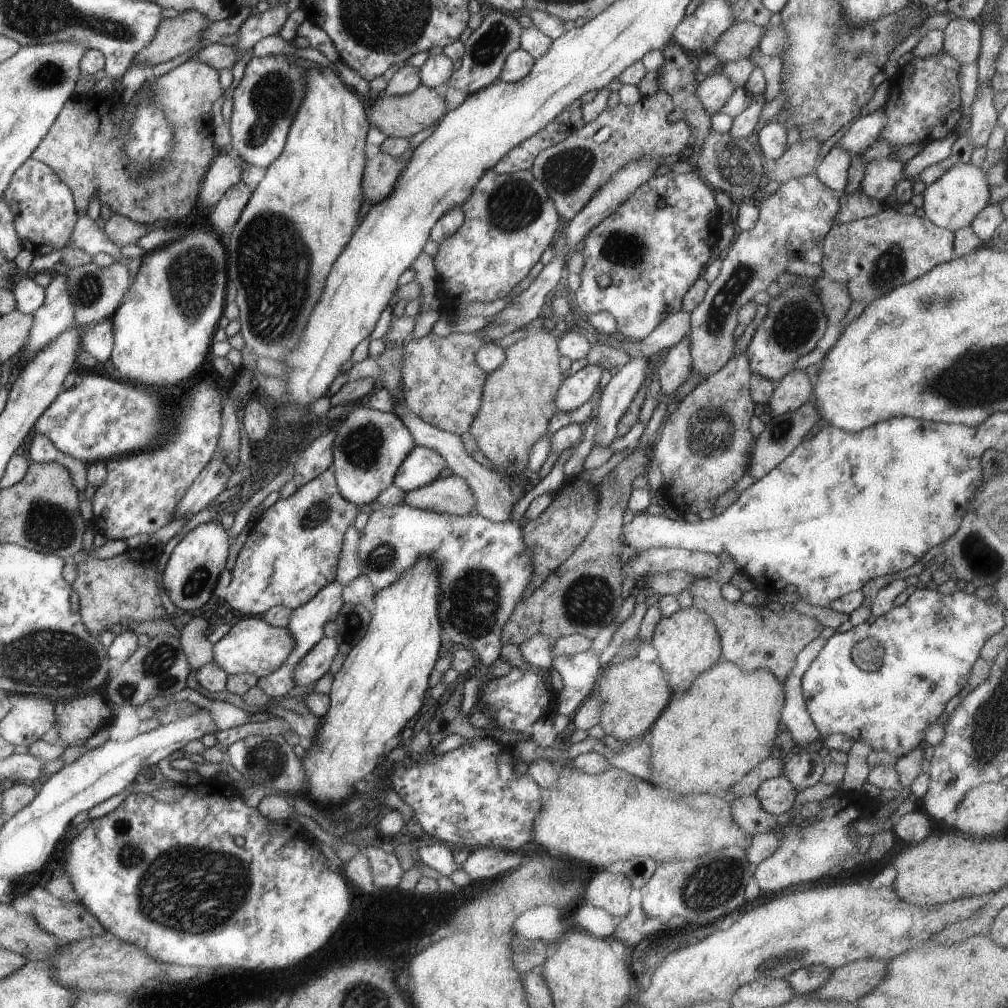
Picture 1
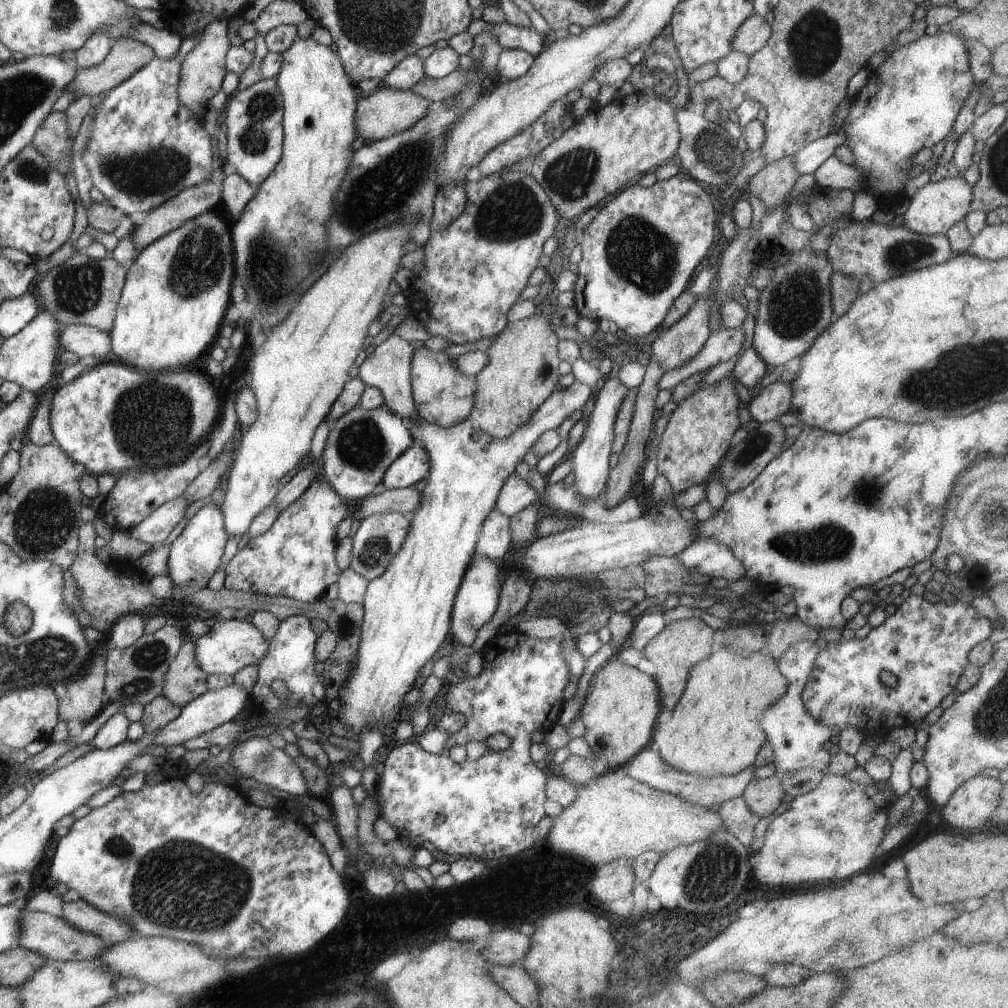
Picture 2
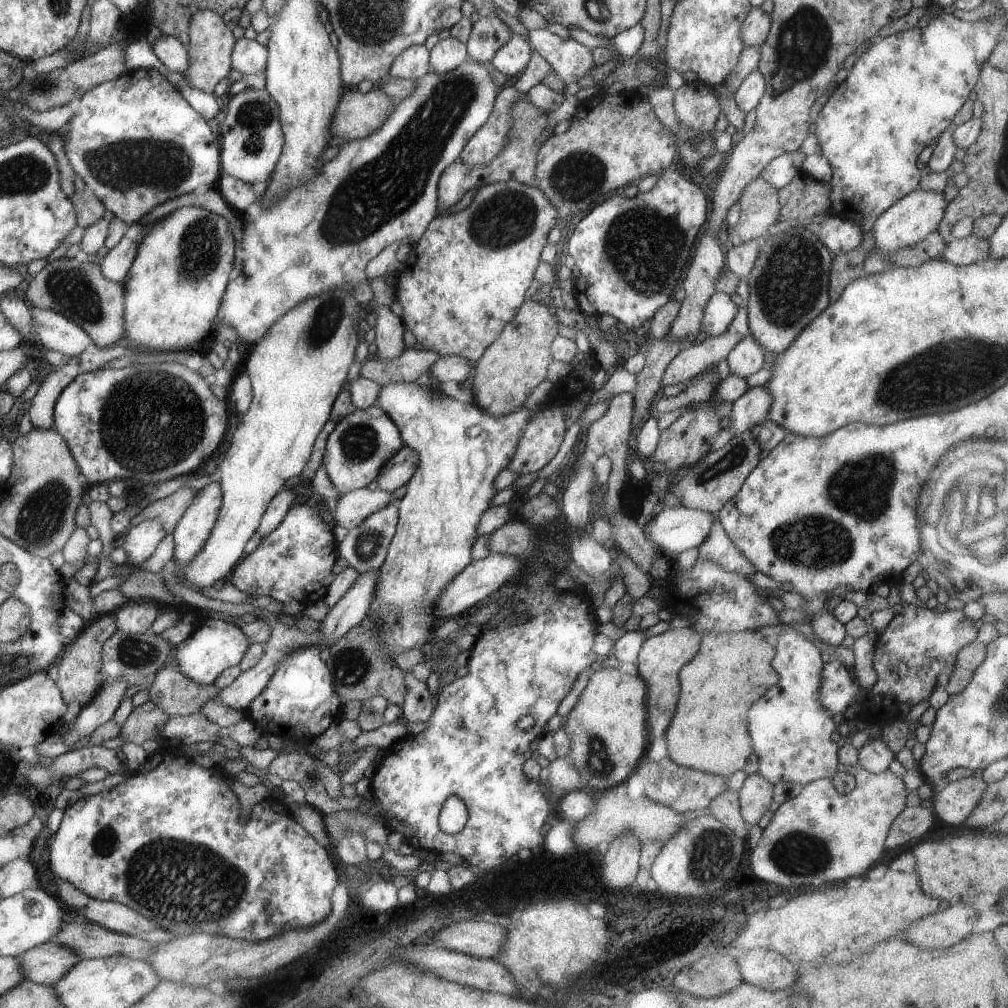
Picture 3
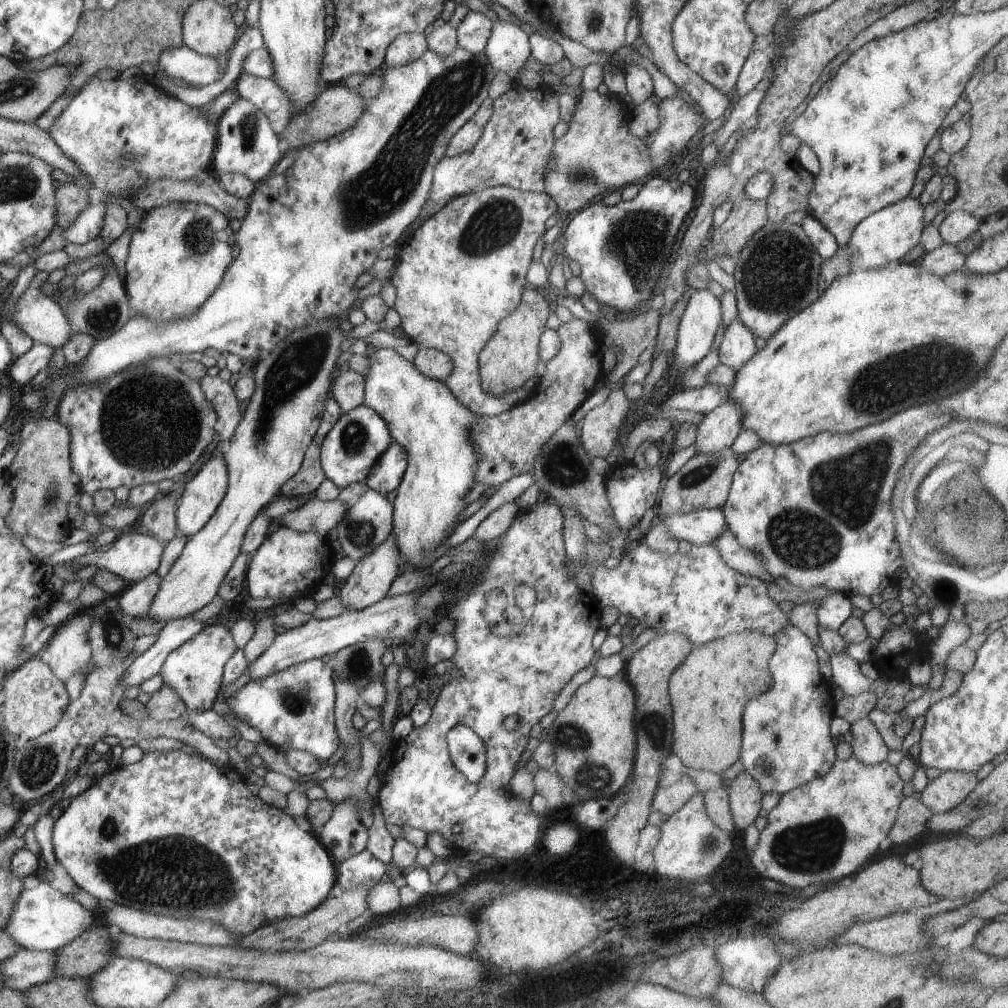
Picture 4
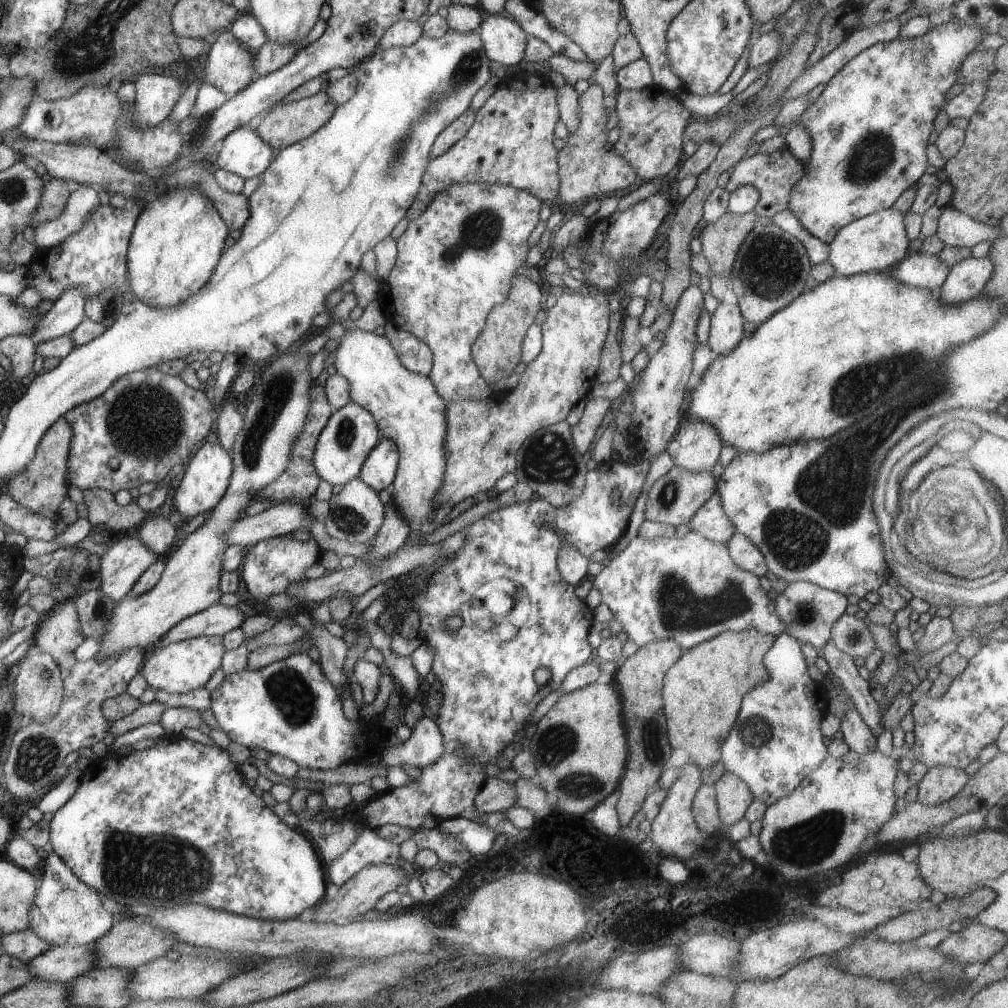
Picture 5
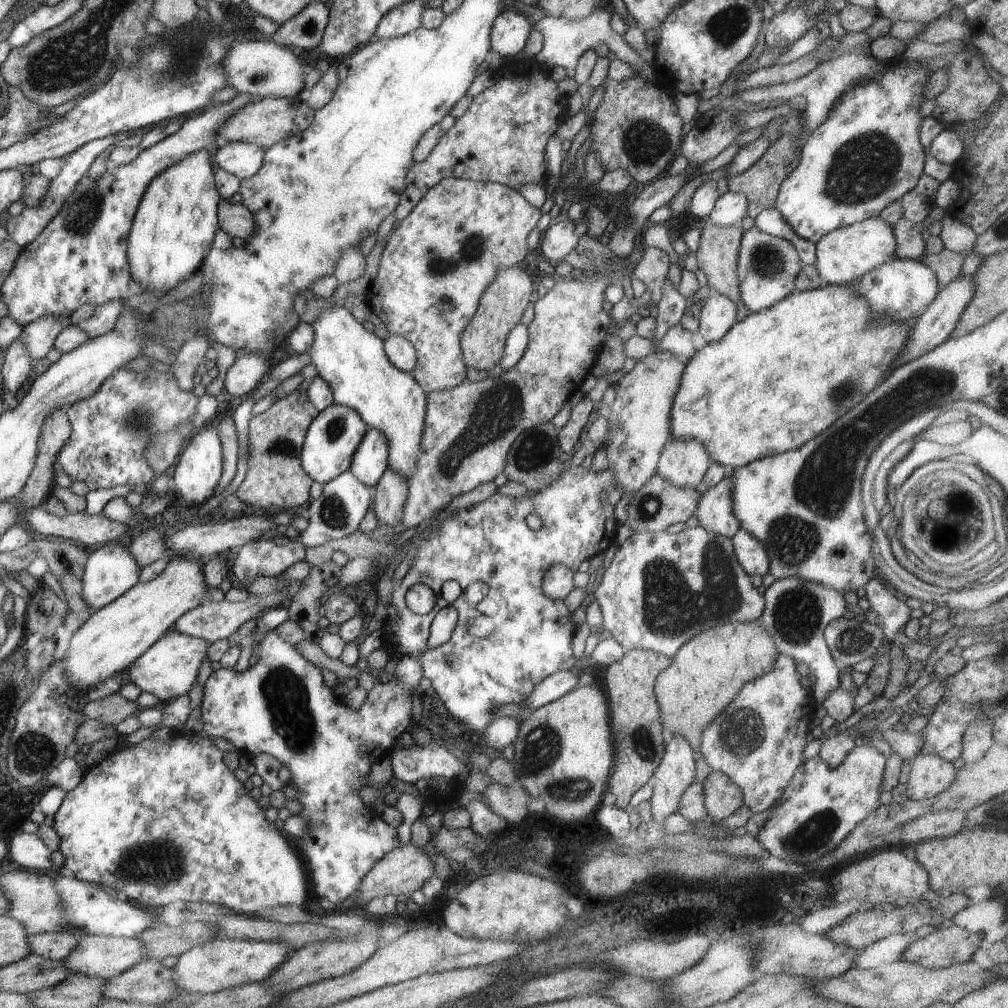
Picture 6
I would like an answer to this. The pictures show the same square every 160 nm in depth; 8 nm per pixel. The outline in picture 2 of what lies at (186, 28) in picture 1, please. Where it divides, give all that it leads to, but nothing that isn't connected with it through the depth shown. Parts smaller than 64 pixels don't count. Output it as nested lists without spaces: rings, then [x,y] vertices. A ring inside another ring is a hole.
[[[134,39],[117,40],[112,44],[109,55],[99,65],[89,69],[78,68],[73,83],[70,83],[67,89],[76,93],[75,100],[80,95],[90,95],[97,98],[100,94],[124,83],[125,80],[144,68],[154,57],[156,57],[156,53],[145,42],[135,41]]]

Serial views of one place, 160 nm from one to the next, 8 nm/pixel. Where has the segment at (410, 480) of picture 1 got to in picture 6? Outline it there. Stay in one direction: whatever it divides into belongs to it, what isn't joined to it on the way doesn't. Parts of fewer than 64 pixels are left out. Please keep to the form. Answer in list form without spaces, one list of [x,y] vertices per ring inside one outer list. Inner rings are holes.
[[[368,428],[351,462],[350,472],[367,487],[374,488],[389,468],[389,446],[384,434]]]

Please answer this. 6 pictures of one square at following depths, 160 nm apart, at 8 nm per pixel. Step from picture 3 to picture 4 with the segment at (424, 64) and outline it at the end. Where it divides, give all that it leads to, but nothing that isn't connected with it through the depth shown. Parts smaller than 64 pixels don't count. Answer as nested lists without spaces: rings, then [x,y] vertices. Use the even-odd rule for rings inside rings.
[[[404,33],[397,36],[388,46],[384,68],[401,67],[418,60],[428,50],[424,33]]]

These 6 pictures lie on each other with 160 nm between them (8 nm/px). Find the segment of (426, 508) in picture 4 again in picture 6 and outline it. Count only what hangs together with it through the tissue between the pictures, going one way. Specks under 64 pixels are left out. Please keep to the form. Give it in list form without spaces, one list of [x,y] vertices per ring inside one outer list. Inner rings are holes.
[[[338,304],[334,308],[326,310],[311,325],[316,333],[314,344],[308,350],[312,358],[311,363],[316,366],[319,376],[332,387],[335,402],[339,405],[352,407],[369,428],[379,430],[384,434],[389,446],[389,468],[408,480],[415,470],[415,463],[419,455],[419,445],[421,444],[427,411],[427,393],[422,390],[422,387],[410,373],[396,368],[390,362],[383,340],[375,333],[364,329],[362,322],[349,310],[346,310],[344,305]]]

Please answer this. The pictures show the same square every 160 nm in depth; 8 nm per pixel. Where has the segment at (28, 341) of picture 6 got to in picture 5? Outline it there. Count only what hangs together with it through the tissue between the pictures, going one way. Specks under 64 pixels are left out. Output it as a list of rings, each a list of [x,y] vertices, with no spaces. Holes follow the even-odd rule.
[[[69,288],[60,295],[52,308],[40,318],[31,334],[35,344],[69,335],[85,319],[87,298],[87,294],[85,297],[77,288]]]

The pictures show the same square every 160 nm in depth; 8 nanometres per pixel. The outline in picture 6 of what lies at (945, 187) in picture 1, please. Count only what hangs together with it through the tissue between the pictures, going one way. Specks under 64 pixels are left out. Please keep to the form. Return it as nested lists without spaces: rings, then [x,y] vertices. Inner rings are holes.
[[[878,217],[837,228],[826,233],[816,244],[816,268],[828,285],[852,285],[864,274],[896,256],[897,242],[893,225]]]

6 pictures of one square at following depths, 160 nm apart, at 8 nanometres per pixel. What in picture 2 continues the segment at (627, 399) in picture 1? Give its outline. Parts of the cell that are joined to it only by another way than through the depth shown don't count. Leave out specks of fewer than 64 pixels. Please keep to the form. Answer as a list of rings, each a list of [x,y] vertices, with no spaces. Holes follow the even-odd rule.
[[[618,378],[608,379],[604,384],[601,384],[601,387],[596,389],[592,406],[585,417],[586,426],[583,438],[580,444],[569,452],[573,460],[573,471],[576,476],[574,486],[583,497],[598,497],[605,490],[605,484],[611,471],[608,458],[610,458],[610,454],[614,451],[615,420],[628,389]]]

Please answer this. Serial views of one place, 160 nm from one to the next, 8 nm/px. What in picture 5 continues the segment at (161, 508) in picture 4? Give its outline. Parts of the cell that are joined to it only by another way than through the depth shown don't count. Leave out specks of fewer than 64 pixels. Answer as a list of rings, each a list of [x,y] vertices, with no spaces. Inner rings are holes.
[[[166,516],[150,518],[138,526],[134,534],[160,558],[169,556],[175,544],[176,526]]]

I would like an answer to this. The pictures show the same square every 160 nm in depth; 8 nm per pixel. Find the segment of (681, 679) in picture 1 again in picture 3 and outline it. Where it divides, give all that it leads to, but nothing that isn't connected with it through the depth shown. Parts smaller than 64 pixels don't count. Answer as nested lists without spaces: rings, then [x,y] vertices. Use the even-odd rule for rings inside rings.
[[[691,627],[668,629],[658,635],[649,637],[642,645],[638,664],[632,670],[639,674],[647,684],[647,722],[650,739],[661,738],[674,716],[681,682],[680,669],[690,662],[701,645],[701,634]]]

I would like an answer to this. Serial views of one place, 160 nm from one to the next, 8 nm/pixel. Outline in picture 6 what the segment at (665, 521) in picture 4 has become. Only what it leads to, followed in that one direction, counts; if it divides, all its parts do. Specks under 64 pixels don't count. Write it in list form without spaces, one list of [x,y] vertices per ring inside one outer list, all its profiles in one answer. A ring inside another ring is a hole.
[[[724,477],[699,498],[695,510],[699,524],[708,532],[730,538],[740,529],[738,519],[732,510],[732,485],[731,478]]]

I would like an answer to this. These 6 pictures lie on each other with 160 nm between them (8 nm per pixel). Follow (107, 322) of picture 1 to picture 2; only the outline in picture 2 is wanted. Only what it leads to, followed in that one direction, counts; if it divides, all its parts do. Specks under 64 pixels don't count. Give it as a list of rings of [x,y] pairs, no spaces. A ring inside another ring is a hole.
[[[59,324],[59,343],[61,350],[78,356],[94,356],[102,361],[112,357],[111,340],[106,331],[90,325]]]

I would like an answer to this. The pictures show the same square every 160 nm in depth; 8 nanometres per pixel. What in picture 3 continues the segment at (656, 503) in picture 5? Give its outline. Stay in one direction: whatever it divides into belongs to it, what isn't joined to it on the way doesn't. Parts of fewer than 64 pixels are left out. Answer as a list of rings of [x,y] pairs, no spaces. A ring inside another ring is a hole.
[[[752,431],[734,435],[723,448],[710,451],[702,460],[676,479],[668,492],[672,492],[682,502],[681,506],[700,509],[719,515],[721,508],[732,500],[744,484],[746,477],[760,462],[761,446],[757,443]]]

